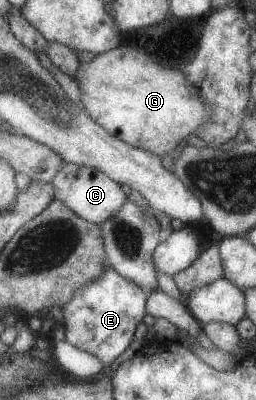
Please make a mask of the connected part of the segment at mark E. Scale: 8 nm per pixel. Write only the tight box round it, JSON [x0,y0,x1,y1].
[61,265,146,366]

